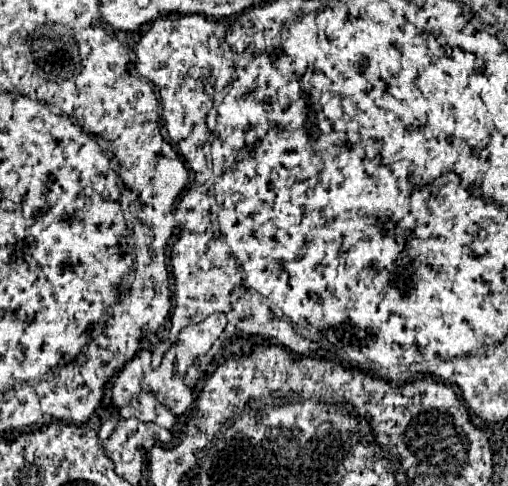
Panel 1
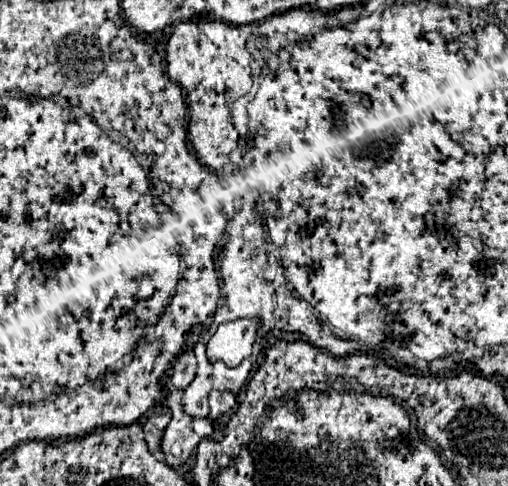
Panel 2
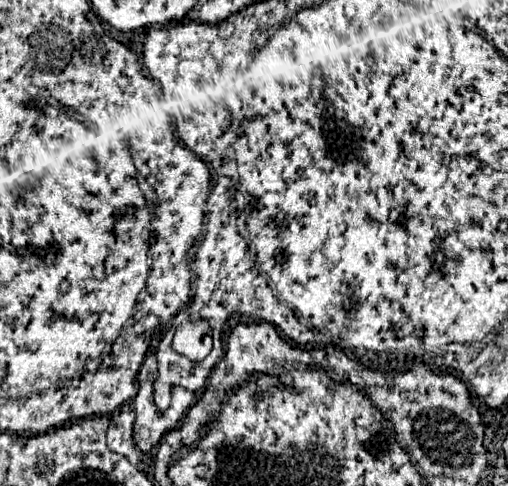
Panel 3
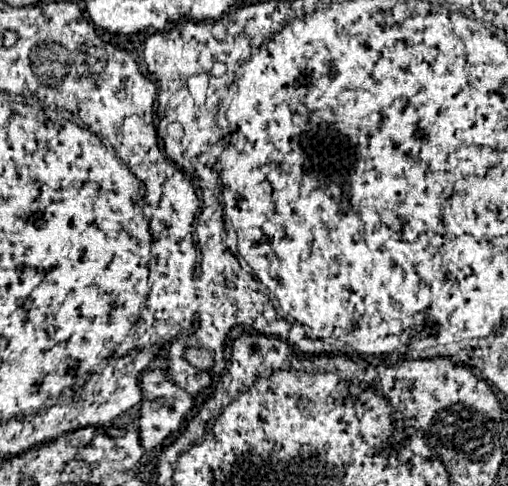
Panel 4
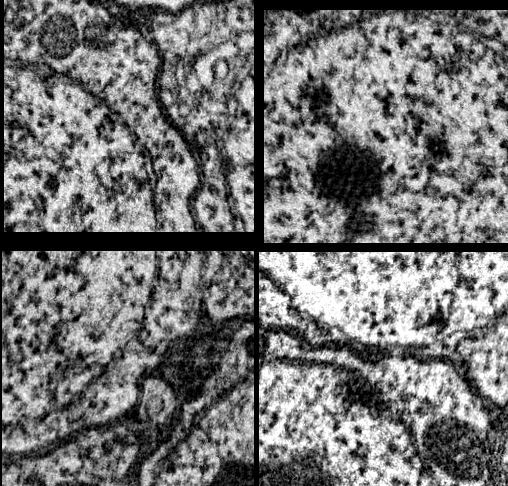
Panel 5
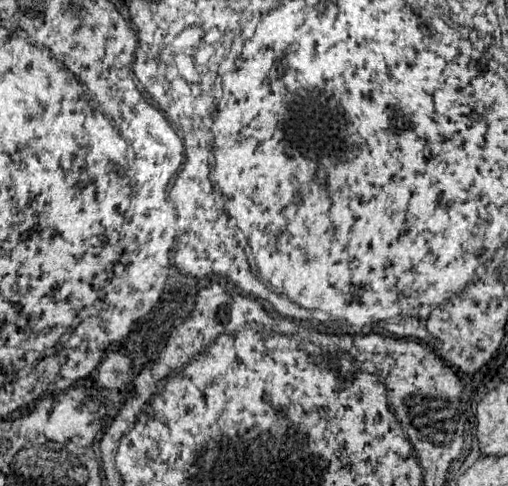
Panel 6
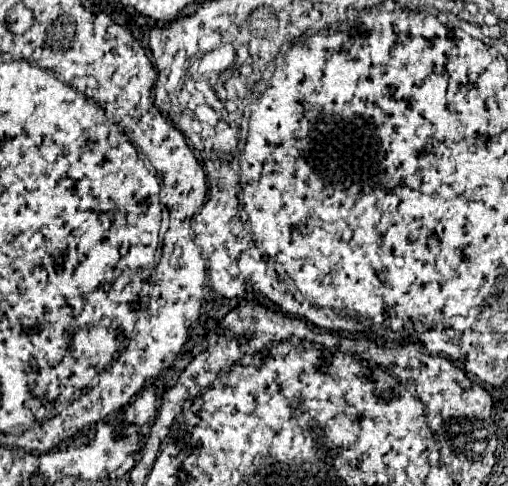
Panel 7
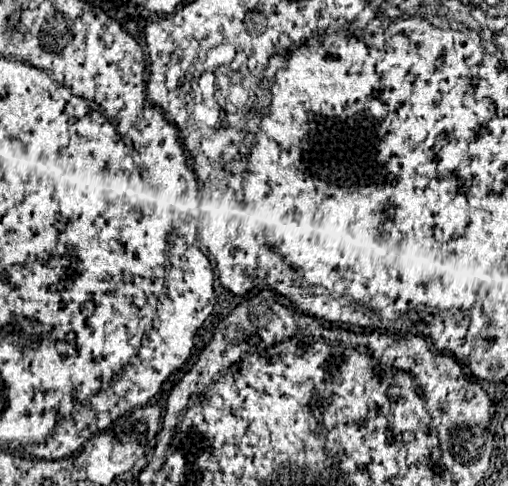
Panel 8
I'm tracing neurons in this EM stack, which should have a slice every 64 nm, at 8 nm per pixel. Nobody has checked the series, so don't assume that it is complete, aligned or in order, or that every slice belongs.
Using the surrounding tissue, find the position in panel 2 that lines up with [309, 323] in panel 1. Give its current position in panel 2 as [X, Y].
[348, 328]

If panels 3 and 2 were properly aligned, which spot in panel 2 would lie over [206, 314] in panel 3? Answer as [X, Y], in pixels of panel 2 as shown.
[244, 321]

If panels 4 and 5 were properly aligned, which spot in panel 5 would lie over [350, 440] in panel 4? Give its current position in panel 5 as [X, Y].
[338, 445]

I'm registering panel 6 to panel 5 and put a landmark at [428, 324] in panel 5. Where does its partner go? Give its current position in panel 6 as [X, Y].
[388, 307]

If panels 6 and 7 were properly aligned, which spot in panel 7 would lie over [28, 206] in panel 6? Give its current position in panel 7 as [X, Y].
[58, 227]

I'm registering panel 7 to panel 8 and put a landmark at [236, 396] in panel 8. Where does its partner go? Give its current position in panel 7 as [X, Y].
[226, 398]

